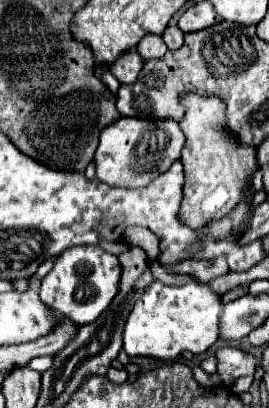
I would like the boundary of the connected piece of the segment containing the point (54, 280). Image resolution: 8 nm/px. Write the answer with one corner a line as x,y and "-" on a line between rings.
71,247
61,253
53,269
41,281
41,301
77,325
93,323
117,295
121,265
119,259
101,247

